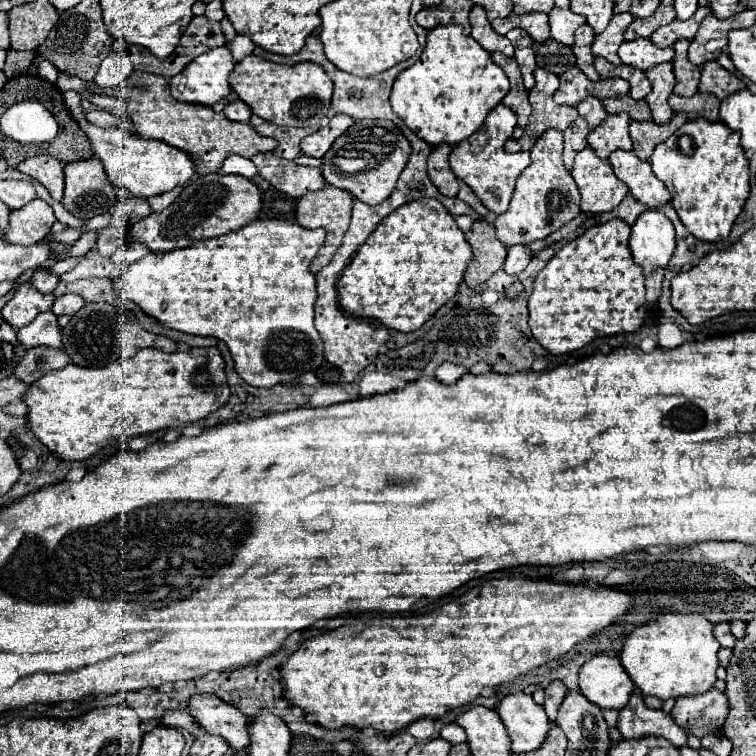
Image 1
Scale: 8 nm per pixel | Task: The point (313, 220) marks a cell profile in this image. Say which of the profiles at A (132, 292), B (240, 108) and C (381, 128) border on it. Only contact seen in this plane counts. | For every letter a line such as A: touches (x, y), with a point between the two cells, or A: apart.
A: touches (319, 248)
B: apart
C: touches (342, 189)

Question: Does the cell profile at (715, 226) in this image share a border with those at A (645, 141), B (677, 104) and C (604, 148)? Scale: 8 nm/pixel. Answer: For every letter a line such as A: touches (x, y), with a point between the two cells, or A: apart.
A: touches (666, 139)
B: touches (704, 118)
C: apart

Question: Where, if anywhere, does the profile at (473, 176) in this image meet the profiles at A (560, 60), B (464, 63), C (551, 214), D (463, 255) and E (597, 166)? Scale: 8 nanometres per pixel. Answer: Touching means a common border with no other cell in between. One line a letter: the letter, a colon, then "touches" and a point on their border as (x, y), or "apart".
A: apart
B: touches (478, 127)
C: touches (514, 185)
D: apart
E: apart

